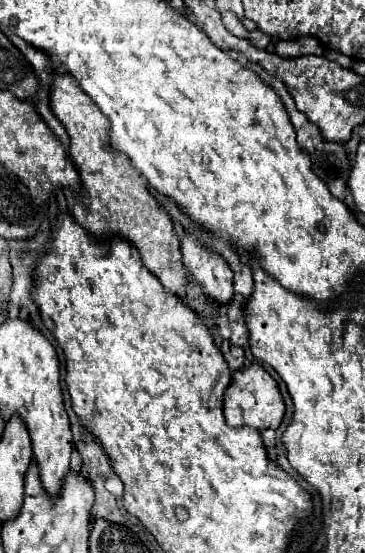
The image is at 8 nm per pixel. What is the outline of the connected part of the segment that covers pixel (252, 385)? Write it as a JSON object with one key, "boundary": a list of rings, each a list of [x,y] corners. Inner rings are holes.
{"boundary":[[[252,363],[250,367],[242,367],[232,373],[232,381],[228,389],[224,391],[224,417],[230,427],[242,427],[250,425],[258,431],[264,429],[278,429],[282,417],[284,417],[284,401],[280,397],[276,381],[270,377],[270,373],[264,371],[262,365]]]}

